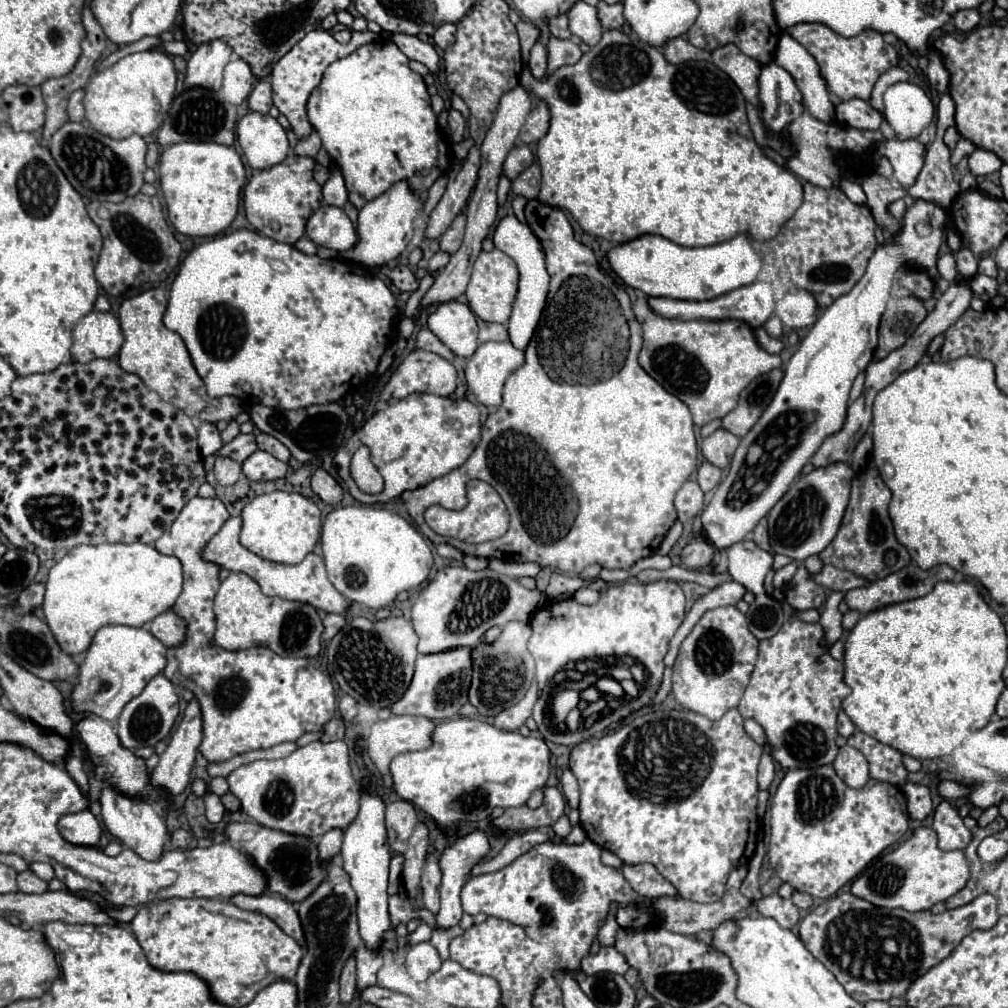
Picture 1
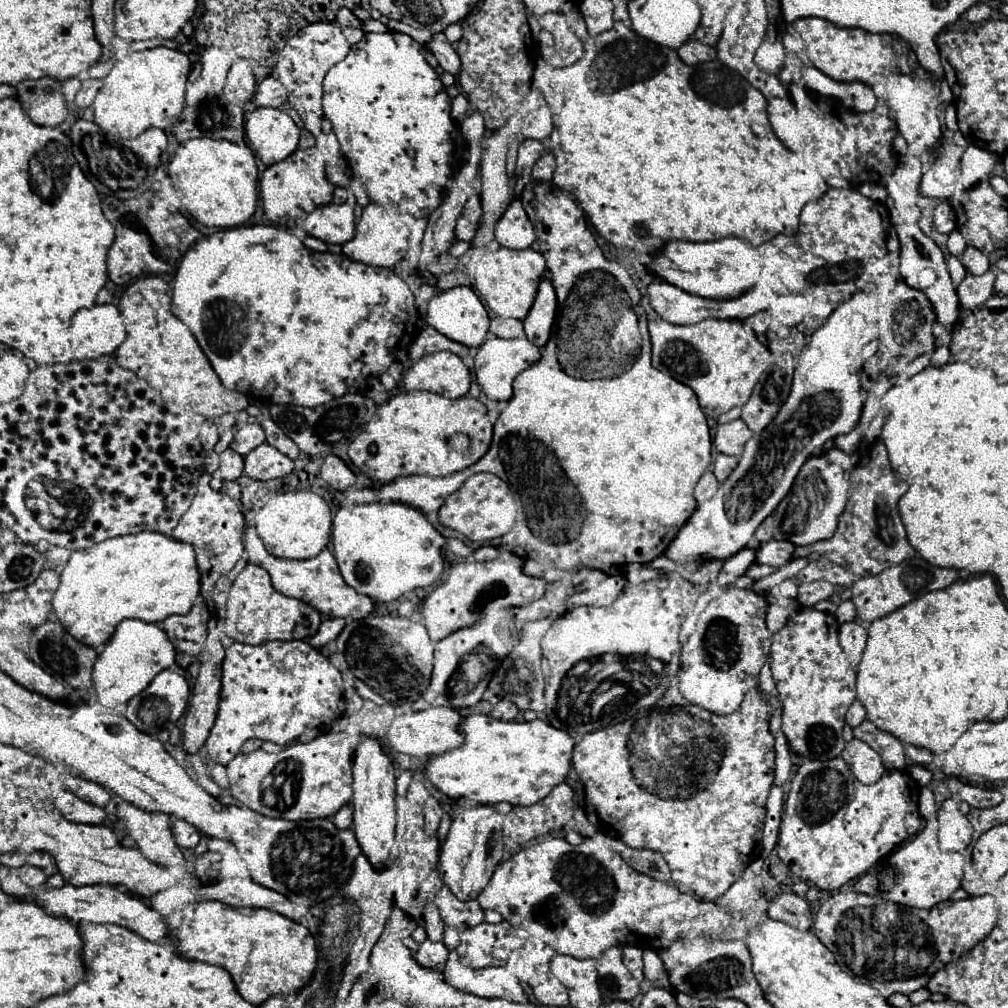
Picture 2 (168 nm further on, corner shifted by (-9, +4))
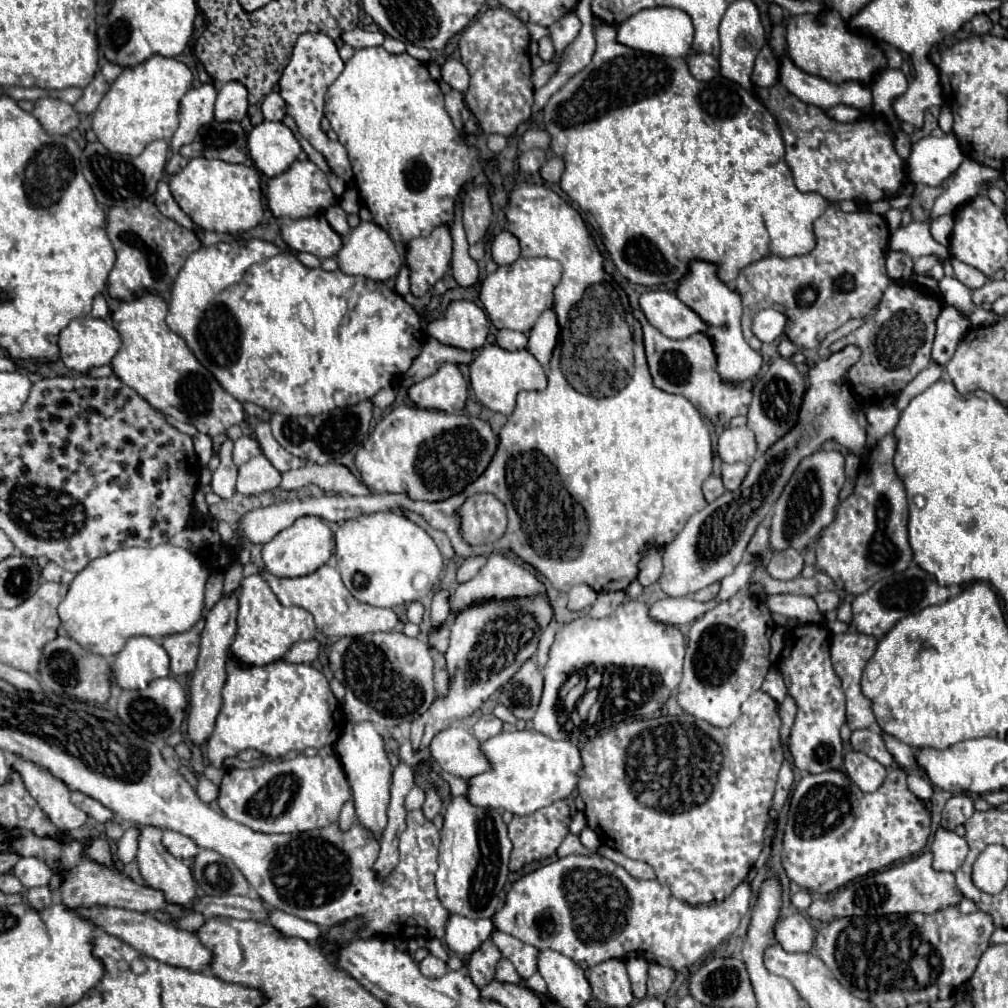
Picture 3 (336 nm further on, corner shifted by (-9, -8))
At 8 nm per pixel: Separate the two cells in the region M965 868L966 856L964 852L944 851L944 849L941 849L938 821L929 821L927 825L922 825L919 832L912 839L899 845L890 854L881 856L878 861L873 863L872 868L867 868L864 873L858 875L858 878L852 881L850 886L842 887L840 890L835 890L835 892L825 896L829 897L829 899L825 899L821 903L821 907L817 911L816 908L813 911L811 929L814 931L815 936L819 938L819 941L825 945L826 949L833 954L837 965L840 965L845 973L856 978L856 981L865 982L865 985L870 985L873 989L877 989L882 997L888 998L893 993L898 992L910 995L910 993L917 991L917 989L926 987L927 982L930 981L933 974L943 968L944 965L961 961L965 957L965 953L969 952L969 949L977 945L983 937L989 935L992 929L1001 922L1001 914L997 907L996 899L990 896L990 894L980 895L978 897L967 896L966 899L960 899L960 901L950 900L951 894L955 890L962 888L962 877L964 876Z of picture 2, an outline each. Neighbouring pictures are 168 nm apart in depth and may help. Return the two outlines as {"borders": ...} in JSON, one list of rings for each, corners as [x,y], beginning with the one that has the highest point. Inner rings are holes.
{"borders":[[[[929,821],[927,825],[922,825],[912,839],[899,845],[890,854],[881,856],[872,868],[858,875],[850,887],[860,893],[879,896],[903,906],[930,908],[950,900],[951,894],[962,888],[965,868],[964,852],[941,849],[938,821]]],[[[850,886],[835,890],[825,897],[829,899],[825,899],[821,907],[813,911],[811,929],[815,936],[833,954],[835,962],[845,973],[877,989],[886,998],[898,992],[910,995],[926,987],[936,971],[948,963],[961,961],[969,949],[1001,922],[996,899],[990,894],[967,896],[960,901],[946,900],[930,908],[903,906],[879,896],[860,893]]]]}

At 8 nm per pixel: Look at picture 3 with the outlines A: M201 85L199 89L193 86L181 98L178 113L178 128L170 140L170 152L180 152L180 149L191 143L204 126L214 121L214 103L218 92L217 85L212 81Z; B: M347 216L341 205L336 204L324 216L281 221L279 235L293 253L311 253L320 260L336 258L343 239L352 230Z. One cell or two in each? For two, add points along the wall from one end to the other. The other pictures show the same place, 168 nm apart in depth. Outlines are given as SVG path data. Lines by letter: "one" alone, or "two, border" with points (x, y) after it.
A: one
B: two, border (324, 216), (328, 224), (343, 238)

